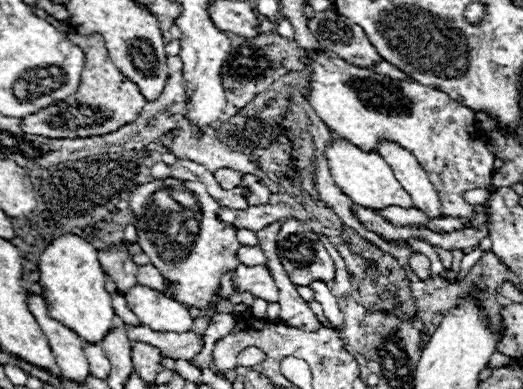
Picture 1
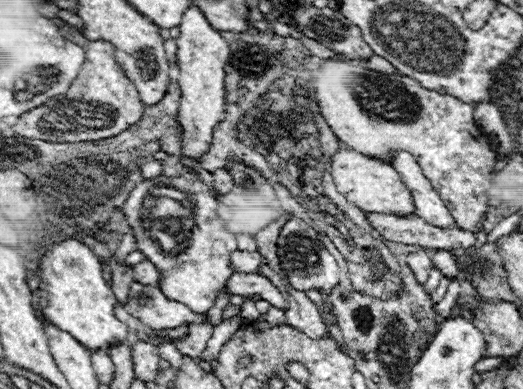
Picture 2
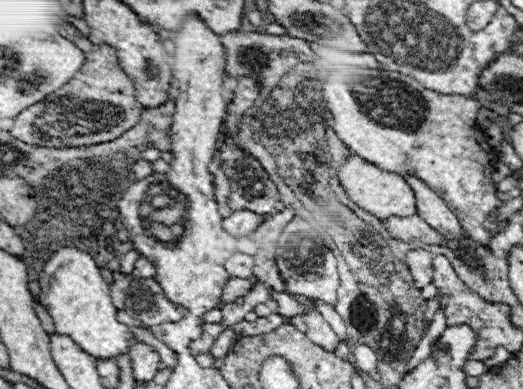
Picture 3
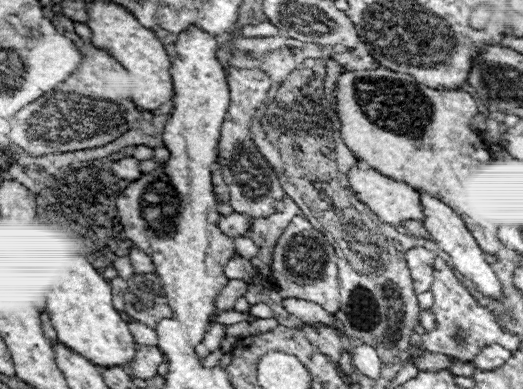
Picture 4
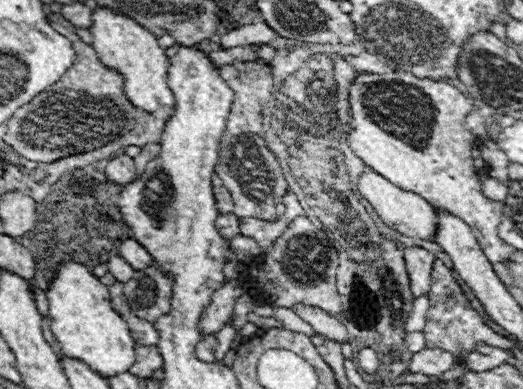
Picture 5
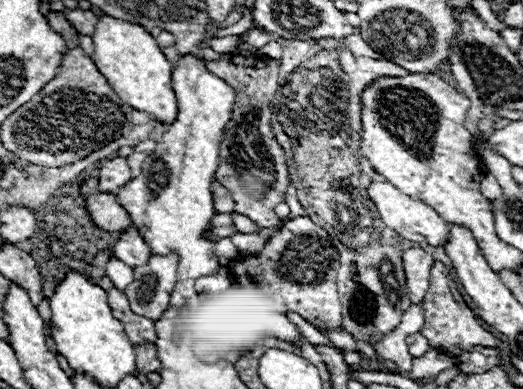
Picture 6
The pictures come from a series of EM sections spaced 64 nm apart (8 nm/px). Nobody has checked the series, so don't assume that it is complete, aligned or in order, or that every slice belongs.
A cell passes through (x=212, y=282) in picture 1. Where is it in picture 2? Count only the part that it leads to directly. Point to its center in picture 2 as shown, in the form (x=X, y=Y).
(x=191, y=247)

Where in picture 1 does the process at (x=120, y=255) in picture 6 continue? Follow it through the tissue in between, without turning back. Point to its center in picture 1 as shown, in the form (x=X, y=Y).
(x=147, y=276)

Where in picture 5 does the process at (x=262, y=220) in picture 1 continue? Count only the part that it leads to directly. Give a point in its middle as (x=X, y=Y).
(x=228, y=225)

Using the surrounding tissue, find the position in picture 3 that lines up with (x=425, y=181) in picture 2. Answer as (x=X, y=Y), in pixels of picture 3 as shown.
(x=425, y=181)

